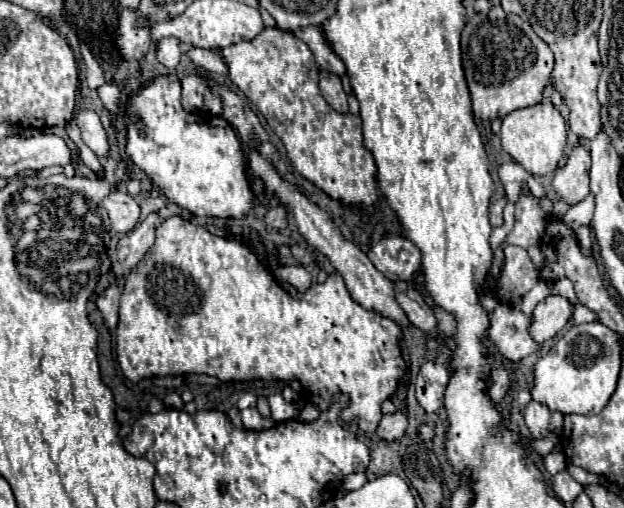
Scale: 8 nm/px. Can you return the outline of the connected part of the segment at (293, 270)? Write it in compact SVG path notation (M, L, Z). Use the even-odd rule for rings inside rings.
M282 266L282 268L278 268L278 276L284 282L296 286L300 292L306 292L310 288L310 284L312 284L310 274L302 266Z

